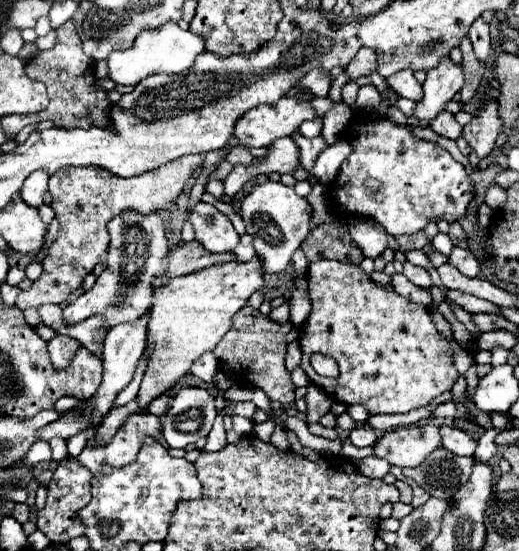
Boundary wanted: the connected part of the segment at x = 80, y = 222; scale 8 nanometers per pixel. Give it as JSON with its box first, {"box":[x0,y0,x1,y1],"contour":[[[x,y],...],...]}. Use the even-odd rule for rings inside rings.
{"box":[16,155,202,311],"contour":[[[184,155],[154,171],[130,179],[112,177],[104,173],[104,169],[60,169],[60,173],[54,173],[50,177],[48,191],[52,195],[50,207],[54,209],[60,223],[60,235],[52,241],[46,257],[42,259],[42,275],[26,291],[20,291],[16,297],[16,307],[24,311],[28,307],[40,307],[44,303],[58,305],[66,301],[68,295],[82,285],[84,277],[92,273],[100,255],[108,249],[110,237],[106,223],[126,209],[134,209],[144,215],[170,207],[186,189],[200,165],[202,155]]]}

